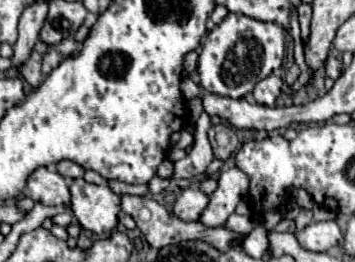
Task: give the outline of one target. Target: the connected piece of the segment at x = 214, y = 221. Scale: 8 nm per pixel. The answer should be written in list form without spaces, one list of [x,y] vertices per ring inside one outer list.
[[[230,168],[220,172],[218,188],[208,196],[208,206],[202,210],[198,222],[208,228],[222,226],[228,216],[234,212],[238,202],[246,196],[248,190],[248,176],[238,168]]]

